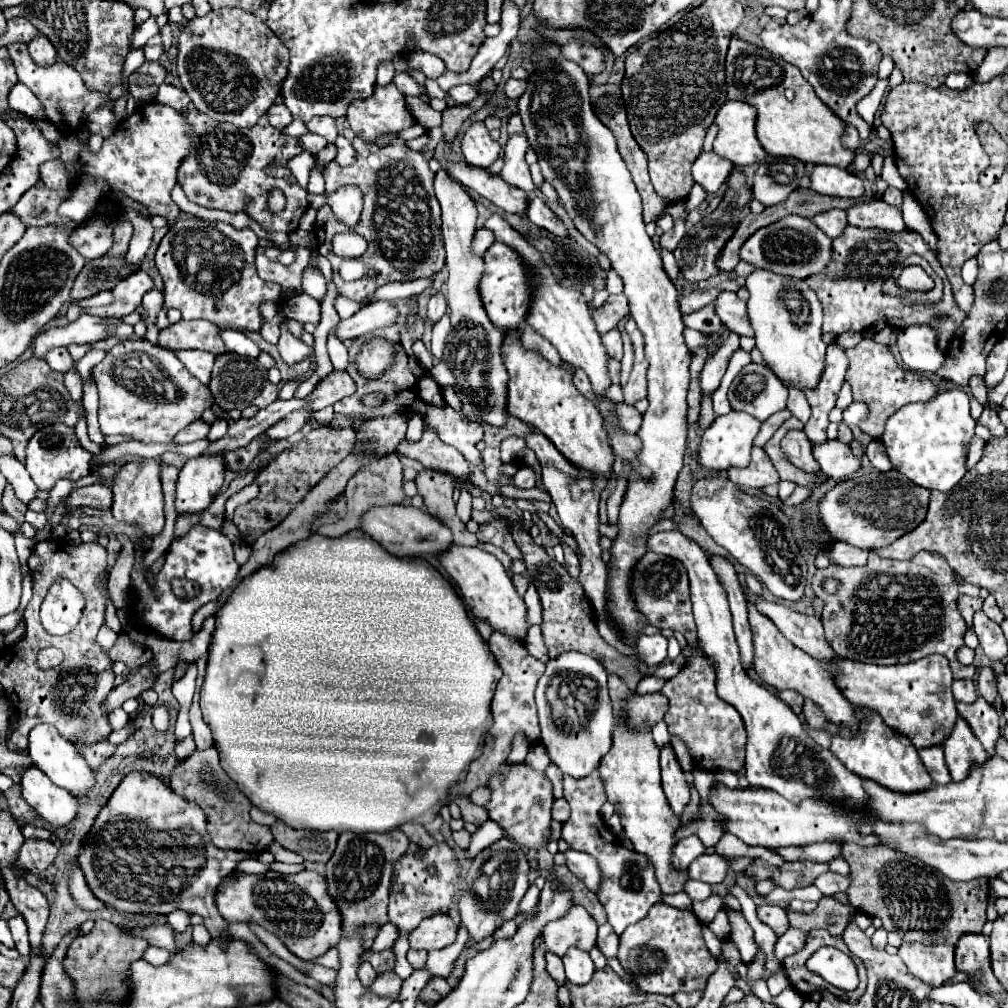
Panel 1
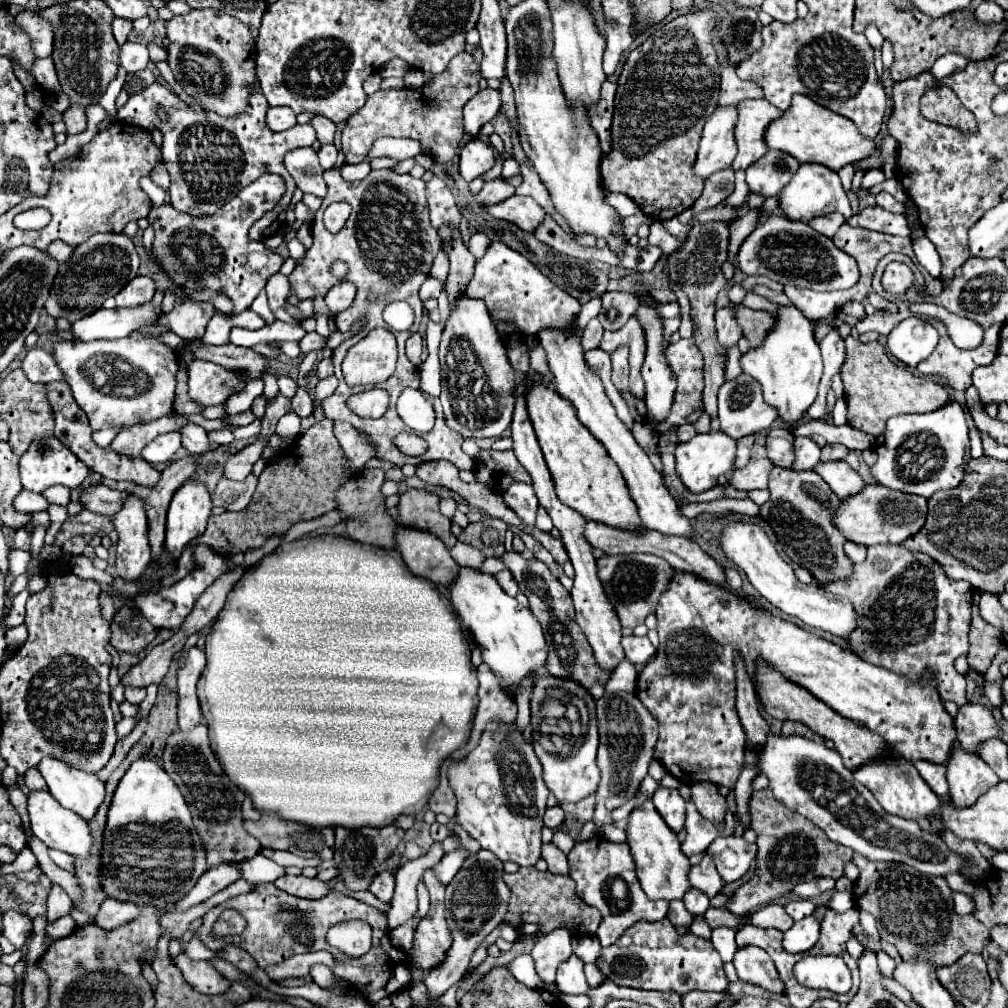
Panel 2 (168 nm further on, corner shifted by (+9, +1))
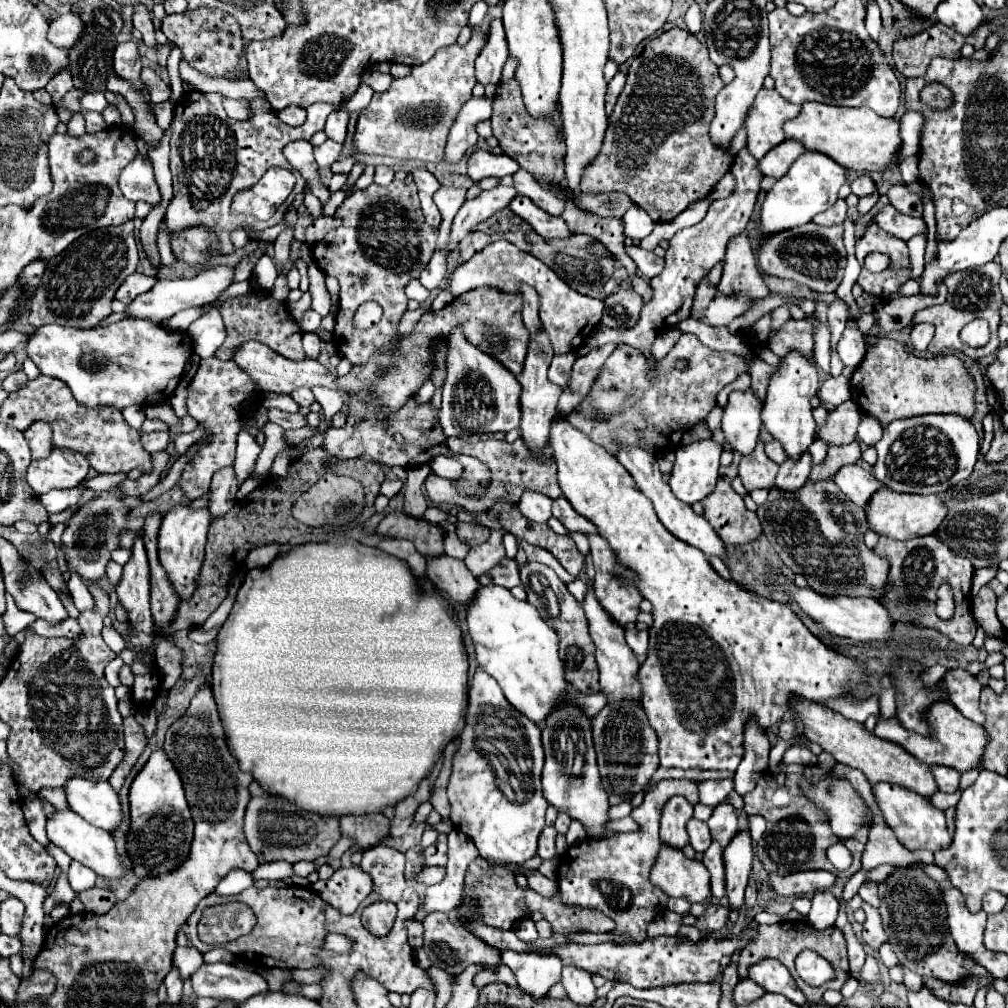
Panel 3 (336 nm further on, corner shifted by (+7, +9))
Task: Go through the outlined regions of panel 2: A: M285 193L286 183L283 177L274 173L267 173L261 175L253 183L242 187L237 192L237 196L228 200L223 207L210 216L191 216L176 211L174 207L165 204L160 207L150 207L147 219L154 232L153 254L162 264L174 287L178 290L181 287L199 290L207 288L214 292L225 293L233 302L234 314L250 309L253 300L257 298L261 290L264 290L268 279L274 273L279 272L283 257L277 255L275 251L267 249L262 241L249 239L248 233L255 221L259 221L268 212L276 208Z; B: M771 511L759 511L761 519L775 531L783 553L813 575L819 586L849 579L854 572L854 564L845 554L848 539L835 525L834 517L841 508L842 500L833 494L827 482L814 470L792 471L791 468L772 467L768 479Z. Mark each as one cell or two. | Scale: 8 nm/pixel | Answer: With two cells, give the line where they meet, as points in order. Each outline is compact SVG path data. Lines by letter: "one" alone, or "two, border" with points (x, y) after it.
A: one
B: one

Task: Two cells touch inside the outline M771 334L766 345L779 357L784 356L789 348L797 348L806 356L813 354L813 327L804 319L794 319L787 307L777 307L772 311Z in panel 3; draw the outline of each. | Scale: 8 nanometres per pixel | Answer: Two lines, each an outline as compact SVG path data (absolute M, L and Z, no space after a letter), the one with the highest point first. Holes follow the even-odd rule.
M785 306L777 307L772 312L771 333L778 331L778 328L782 327L782 324L785 324L786 320L792 318L791 312Z
M790 318L786 320L785 324L782 324L782 327L778 328L778 331L768 335L766 345L779 357L784 356L789 348L797 348L798 351L810 357L814 352L812 329L808 321Z

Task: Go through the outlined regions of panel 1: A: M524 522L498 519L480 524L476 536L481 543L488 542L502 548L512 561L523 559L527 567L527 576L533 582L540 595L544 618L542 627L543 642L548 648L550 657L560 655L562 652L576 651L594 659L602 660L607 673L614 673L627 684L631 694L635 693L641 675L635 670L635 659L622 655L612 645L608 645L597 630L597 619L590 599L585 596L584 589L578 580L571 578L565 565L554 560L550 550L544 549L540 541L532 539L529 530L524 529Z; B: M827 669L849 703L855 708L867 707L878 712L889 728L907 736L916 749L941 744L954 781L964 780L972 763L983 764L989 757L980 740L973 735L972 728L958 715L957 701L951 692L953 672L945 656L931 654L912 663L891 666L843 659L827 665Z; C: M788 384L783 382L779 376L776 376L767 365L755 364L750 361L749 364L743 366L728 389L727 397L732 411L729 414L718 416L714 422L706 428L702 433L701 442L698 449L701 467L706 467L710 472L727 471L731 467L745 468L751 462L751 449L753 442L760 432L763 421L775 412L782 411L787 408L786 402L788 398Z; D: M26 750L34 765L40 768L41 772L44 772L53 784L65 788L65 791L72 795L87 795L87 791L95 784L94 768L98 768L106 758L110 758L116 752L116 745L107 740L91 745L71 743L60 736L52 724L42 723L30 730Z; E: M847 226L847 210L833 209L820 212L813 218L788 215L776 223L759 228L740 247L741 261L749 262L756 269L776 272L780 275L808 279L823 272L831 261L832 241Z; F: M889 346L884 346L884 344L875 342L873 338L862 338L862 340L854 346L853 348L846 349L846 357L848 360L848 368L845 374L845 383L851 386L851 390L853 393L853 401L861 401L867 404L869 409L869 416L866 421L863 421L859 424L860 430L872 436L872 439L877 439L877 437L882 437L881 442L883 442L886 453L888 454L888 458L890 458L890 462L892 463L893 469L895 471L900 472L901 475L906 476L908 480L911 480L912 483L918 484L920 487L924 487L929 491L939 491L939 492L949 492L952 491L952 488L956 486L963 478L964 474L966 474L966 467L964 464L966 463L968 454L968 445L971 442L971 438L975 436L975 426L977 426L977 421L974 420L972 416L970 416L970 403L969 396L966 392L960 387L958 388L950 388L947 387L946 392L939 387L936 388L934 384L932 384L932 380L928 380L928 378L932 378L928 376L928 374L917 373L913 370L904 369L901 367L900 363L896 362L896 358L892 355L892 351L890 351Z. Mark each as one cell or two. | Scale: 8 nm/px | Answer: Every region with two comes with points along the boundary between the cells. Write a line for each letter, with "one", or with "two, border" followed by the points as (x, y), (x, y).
A: two, border (507, 520), (508, 531), (521, 551), (523, 558)
B: two, border (959, 717), (953, 723), (942, 744)
C: two, border (733, 410), (745, 411), (762, 421)
D: two, border (73, 743), (72, 745), (93, 770)
E: two, border (812, 219), (821, 230), (832, 239)
F: two, border (940, 389), (933, 398), (927, 401), (915, 401), (900, 407), (885, 422), (881, 435)

